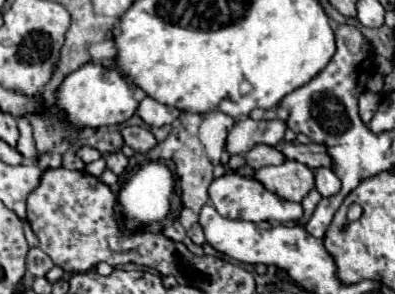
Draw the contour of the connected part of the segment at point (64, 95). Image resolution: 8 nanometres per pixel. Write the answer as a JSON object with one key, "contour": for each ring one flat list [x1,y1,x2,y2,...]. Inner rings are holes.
{"contour":[[87,63,63,79,55,91,55,105,75,129,99,129,125,123,139,103,133,97,133,87,119,69]]}

